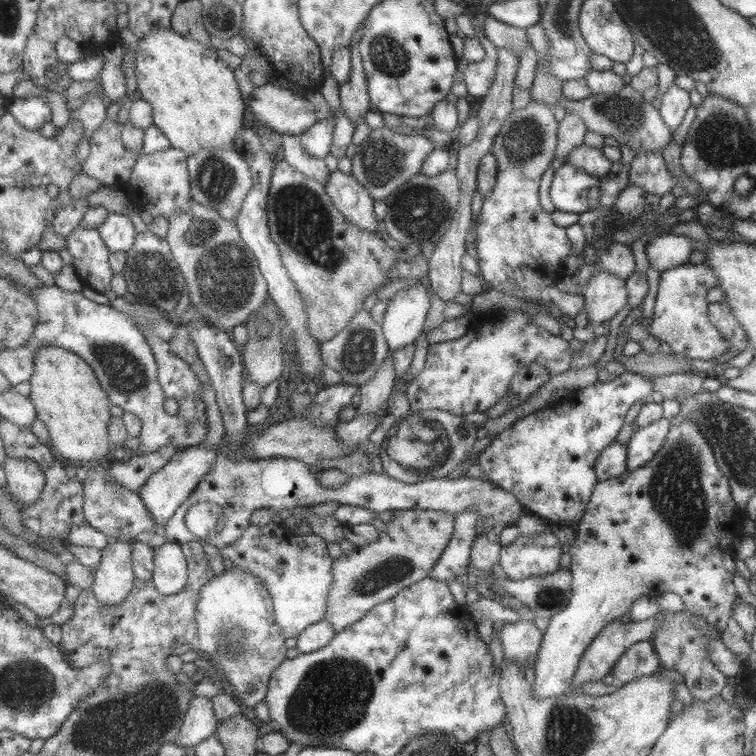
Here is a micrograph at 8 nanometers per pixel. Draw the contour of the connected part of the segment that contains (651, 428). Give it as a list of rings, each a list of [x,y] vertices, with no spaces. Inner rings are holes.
[[[659,417],[655,422],[635,430],[627,445],[626,470],[635,471],[641,468],[663,446],[665,435],[671,424],[668,419]]]

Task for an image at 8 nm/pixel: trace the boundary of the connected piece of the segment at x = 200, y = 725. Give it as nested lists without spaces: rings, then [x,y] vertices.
[[[197,695],[190,704],[185,723],[183,723],[176,743],[183,746],[196,747],[217,734],[219,722],[213,699]]]

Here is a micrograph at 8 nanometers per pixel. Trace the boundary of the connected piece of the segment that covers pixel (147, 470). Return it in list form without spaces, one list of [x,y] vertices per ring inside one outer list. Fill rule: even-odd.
[[[167,446],[150,455],[135,456],[130,461],[113,461],[108,474],[118,484],[139,493],[151,476],[159,472],[180,450],[181,447]]]

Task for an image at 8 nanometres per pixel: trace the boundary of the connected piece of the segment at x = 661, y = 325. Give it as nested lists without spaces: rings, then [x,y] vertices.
[[[685,262],[683,265],[676,266],[675,268],[668,268],[667,270],[661,271],[658,280],[658,289],[656,292],[656,296],[654,298],[654,311],[653,311],[653,319],[651,319],[651,323],[648,325],[644,325],[642,322],[642,316],[638,316],[636,321],[640,320],[642,326],[644,326],[649,334],[653,336],[654,339],[658,340],[660,343],[665,342],[665,344],[669,345],[669,352],[675,353],[676,355],[688,356],[690,359],[697,358],[699,360],[711,360],[713,361],[717,356],[721,356],[721,354],[725,354],[728,350],[730,350],[730,344],[718,333],[718,330],[709,322],[707,318],[708,315],[708,302],[705,298],[707,291],[714,286],[718,286],[716,283],[716,274],[708,267],[708,264],[690,264]]]

